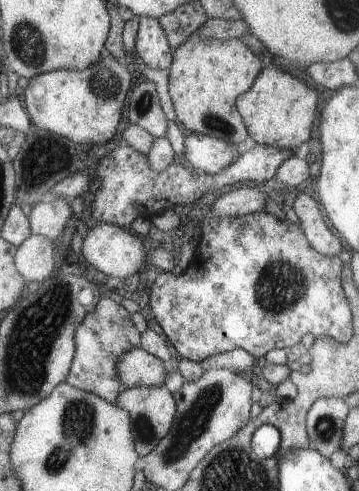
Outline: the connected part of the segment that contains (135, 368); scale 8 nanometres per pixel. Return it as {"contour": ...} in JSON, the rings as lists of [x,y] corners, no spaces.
{"contour":[[[134,347],[118,357],[116,373],[118,373],[118,381],[128,388],[154,387],[156,383],[164,383],[162,381],[164,369],[160,365],[160,359],[141,347]]]}

